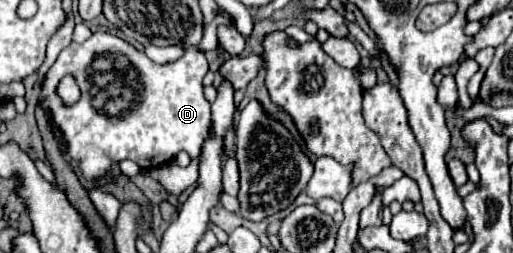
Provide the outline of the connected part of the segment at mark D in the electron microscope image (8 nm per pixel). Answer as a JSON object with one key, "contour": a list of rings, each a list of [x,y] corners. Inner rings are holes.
{"contour":[[[95,31],[85,43],[71,43],[59,53],[57,61],[47,71],[39,103],[51,111],[53,123],[61,129],[63,139],[67,141],[67,155],[79,163],[85,179],[101,179],[109,175],[111,167],[121,163],[123,159],[131,159],[145,169],[155,169],[163,163],[169,163],[179,151],[187,151],[191,159],[199,155],[201,143],[211,123],[209,101],[203,95],[201,83],[207,71],[207,59],[195,47],[185,47],[185,55],[173,63],[157,65],[127,41],[107,31]],[[109,51],[121,51],[137,67],[143,83],[141,101],[135,109],[122,117],[101,115],[101,111],[91,105],[93,95],[91,83],[87,81],[87,67],[97,55]],[[65,75],[73,75],[81,89],[81,99],[73,105],[61,103],[61,97],[57,95],[57,83]]]}

